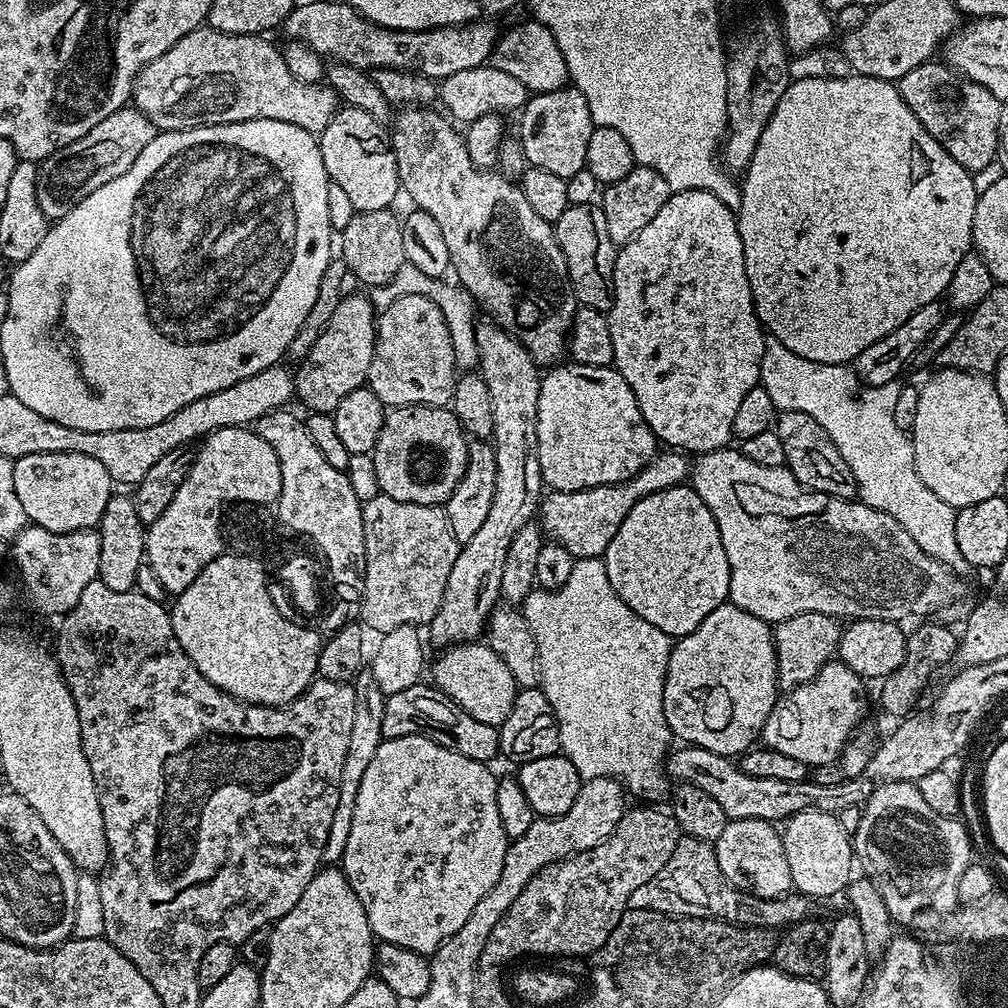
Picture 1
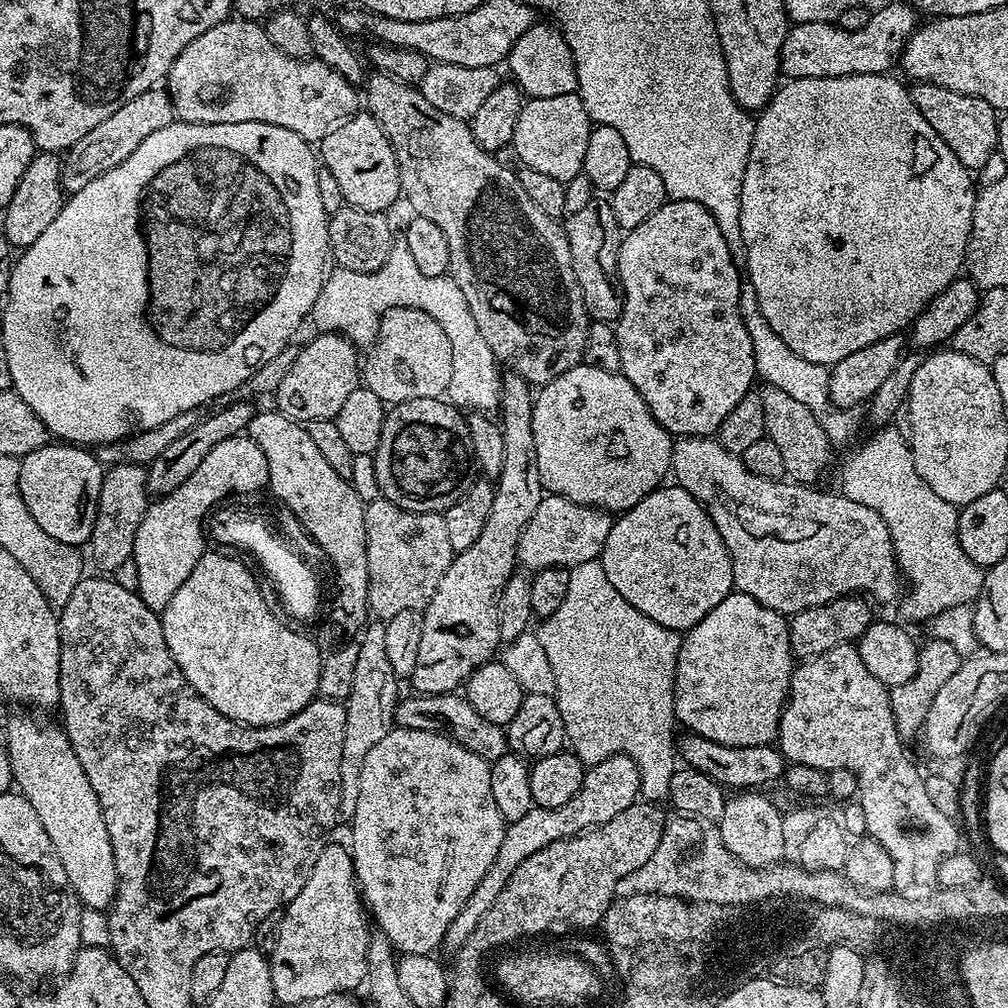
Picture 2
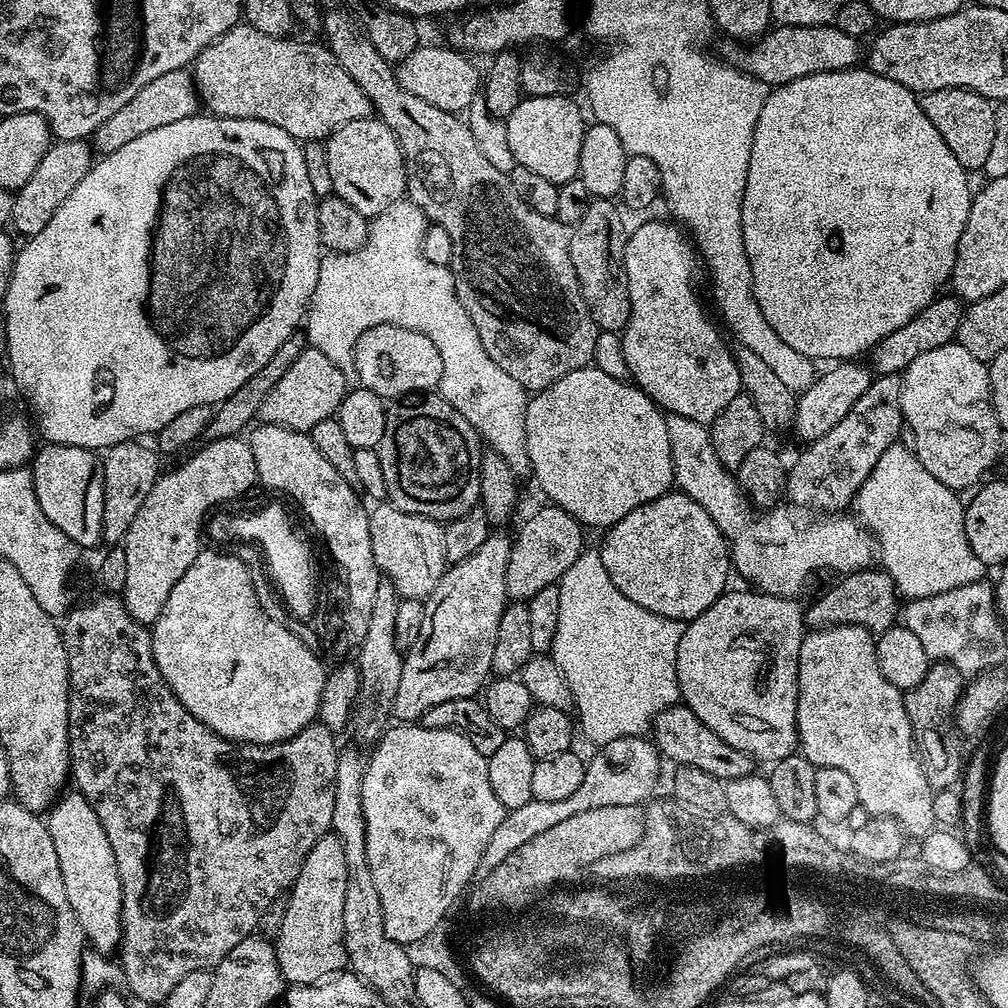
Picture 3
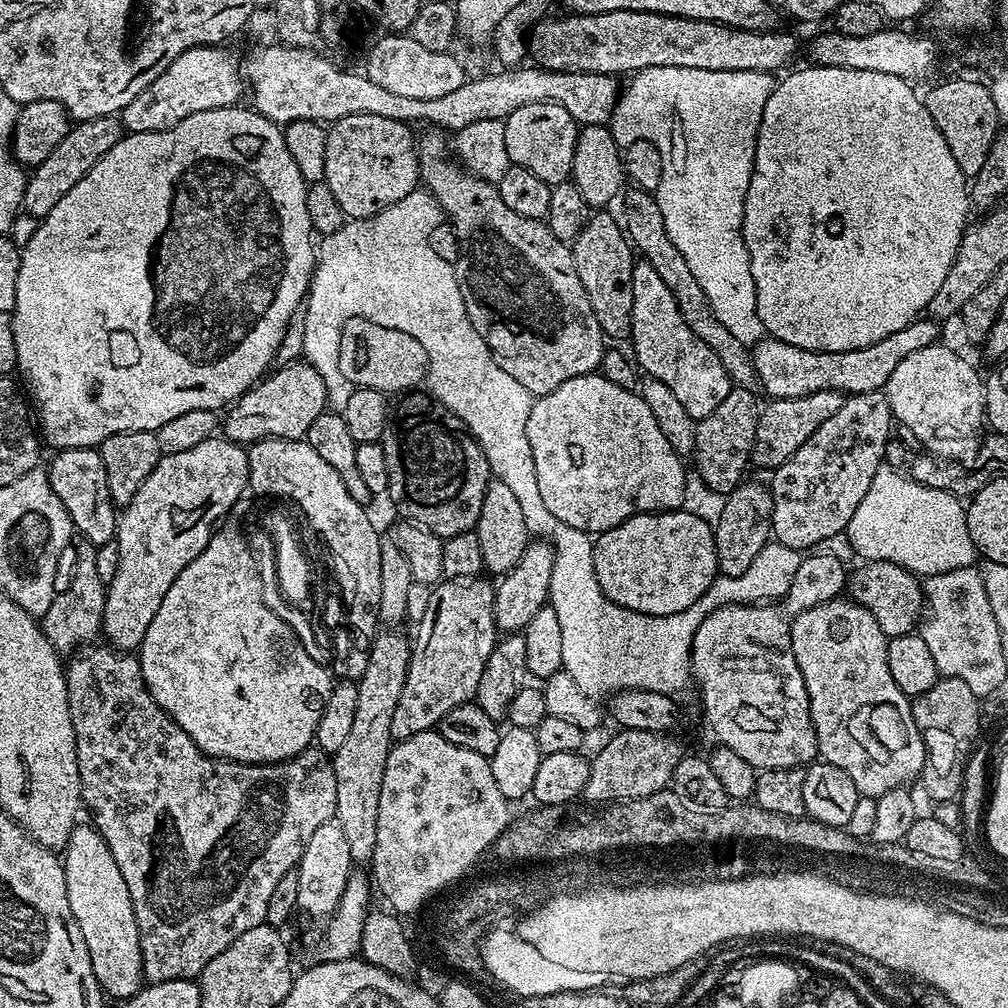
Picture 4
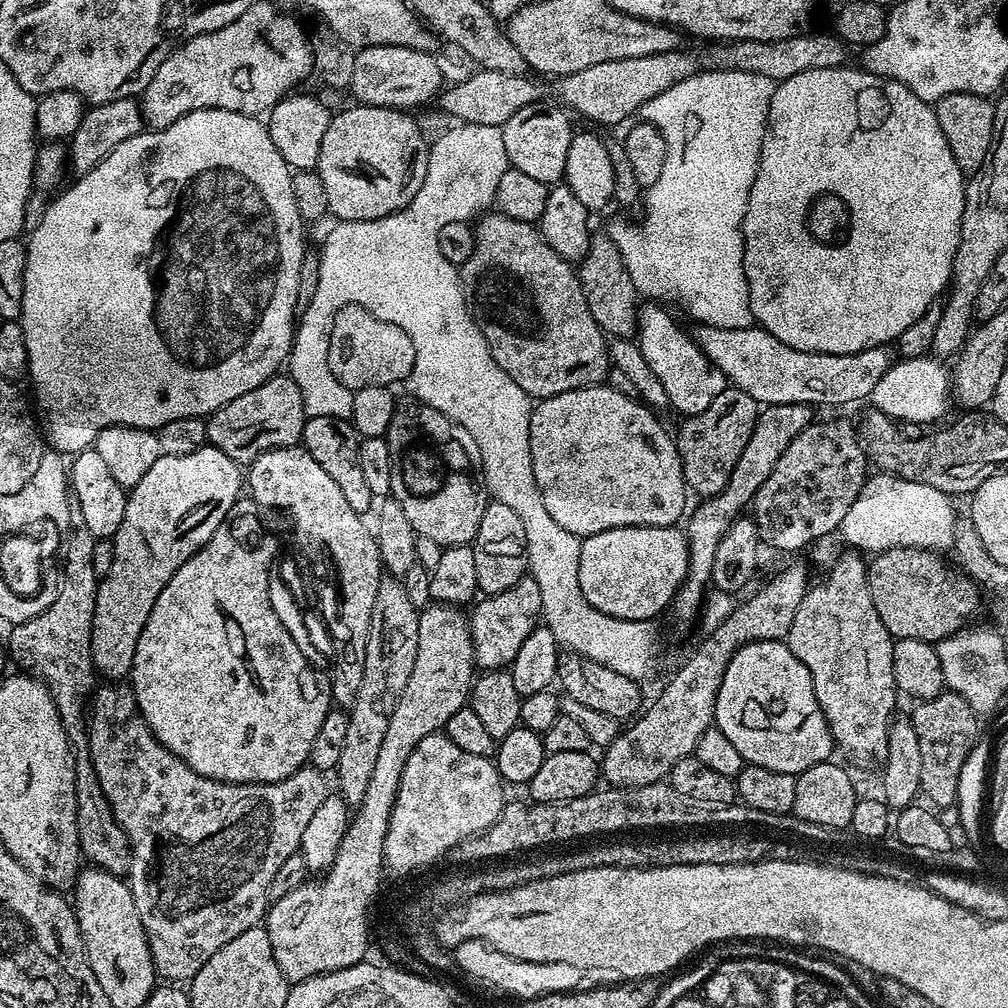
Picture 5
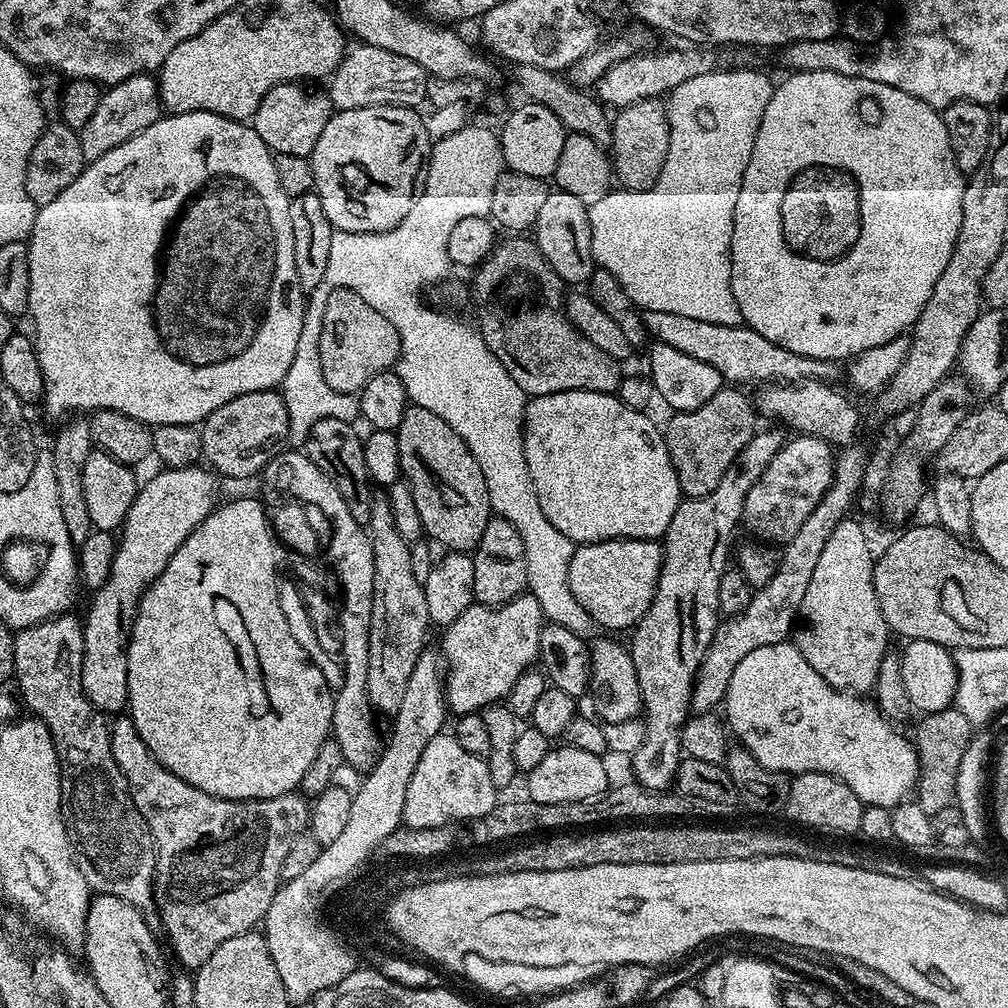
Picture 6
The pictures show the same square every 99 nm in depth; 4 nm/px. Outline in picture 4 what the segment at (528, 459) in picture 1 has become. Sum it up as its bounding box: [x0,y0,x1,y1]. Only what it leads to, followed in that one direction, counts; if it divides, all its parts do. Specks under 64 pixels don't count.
[390,575,498,741]

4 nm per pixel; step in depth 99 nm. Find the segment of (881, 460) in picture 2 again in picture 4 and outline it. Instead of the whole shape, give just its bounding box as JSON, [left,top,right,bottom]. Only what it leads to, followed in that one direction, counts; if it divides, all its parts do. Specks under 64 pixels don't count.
[846,466,978,578]

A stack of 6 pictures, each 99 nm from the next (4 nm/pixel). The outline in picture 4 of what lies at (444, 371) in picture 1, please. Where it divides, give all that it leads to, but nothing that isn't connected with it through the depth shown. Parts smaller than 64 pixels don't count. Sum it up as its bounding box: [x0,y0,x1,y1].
[338,318,429,394]

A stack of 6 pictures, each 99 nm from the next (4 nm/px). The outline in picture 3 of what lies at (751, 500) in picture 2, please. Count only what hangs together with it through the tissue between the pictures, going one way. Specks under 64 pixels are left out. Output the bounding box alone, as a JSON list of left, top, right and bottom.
[666,415,873,598]

